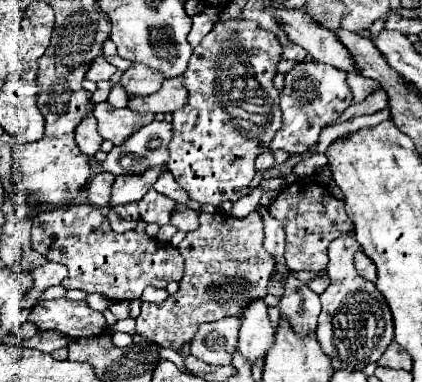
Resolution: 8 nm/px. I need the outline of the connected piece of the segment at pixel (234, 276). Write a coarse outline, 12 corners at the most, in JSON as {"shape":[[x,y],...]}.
{"shape":[[201,213],[137,333],[179,351],[267,295],[263,219]]}

